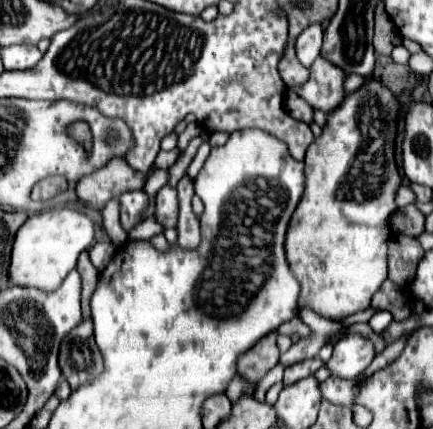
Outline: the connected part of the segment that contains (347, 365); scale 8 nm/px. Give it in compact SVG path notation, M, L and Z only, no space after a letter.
M346 335L334 345L334 353L326 363L332 377L354 379L374 359L374 345L360 335Z

